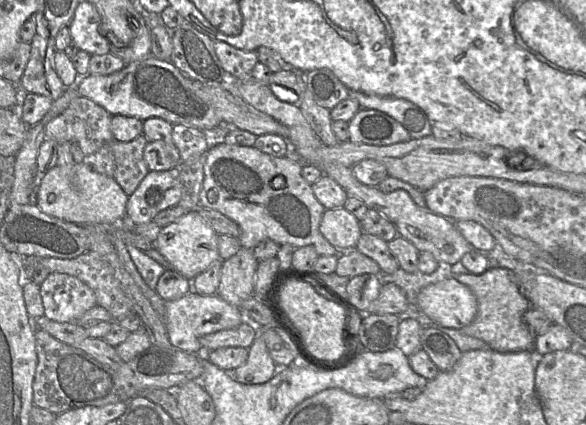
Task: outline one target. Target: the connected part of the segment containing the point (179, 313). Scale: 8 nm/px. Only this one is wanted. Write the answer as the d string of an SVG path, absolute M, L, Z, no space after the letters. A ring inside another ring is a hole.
M188 293L182 298L173 301L166 301L166 315L164 323L171 345L191 353L202 353L200 338L222 330L229 330L238 327L246 321L243 312L224 301L218 295L200 295Z

